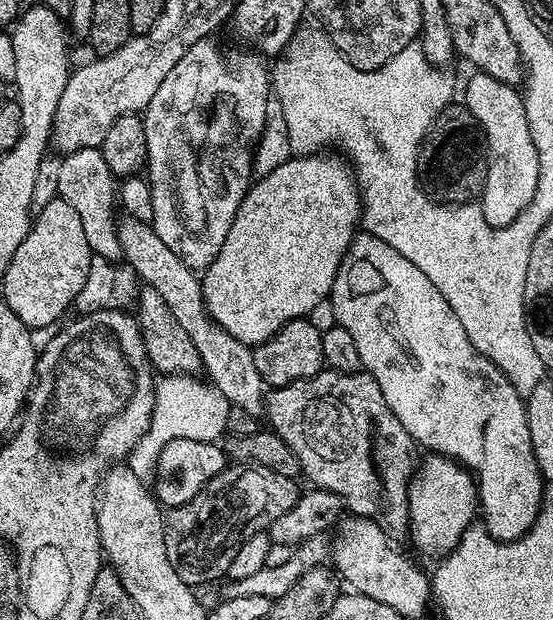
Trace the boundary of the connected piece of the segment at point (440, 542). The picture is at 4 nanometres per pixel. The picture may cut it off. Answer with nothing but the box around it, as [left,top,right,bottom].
[408,454,479,558]

